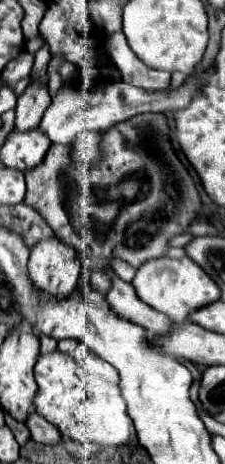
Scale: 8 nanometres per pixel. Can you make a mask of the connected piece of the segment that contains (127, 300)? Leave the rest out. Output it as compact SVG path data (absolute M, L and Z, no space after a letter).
M120 277L112 279L112 289L106 295L106 301L110 303L112 311L116 311L120 317L138 323L142 327L146 327L152 335L164 337L164 333L168 333L168 329L172 329L172 321L168 321L168 317L164 317L164 313L152 309L150 305L144 305L140 301L140 297L136 295L134 287L126 281L122 281Z

